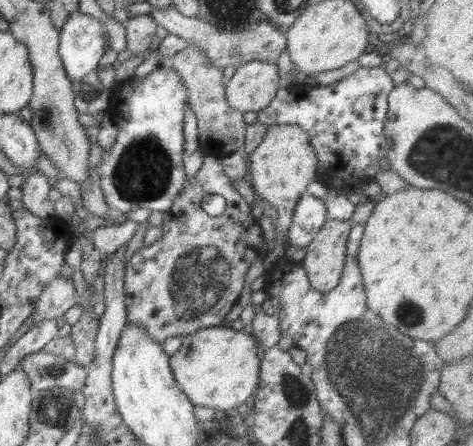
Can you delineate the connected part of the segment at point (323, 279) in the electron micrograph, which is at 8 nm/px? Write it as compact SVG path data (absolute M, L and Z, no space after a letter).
M328 219L306 246L301 264L310 284L317 291L330 292L340 282L351 226L350 221Z

